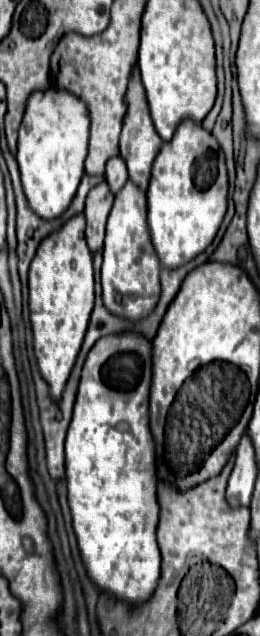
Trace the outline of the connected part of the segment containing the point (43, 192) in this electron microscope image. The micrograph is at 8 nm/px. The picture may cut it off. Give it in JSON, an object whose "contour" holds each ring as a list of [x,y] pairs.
{"contour":[[[50,85],[48,91],[34,91],[32,97],[28,97],[24,119],[18,131],[16,159],[20,165],[26,199],[34,213],[42,219],[54,219],[70,205],[84,175],[88,127],[88,107],[70,91]]]}

